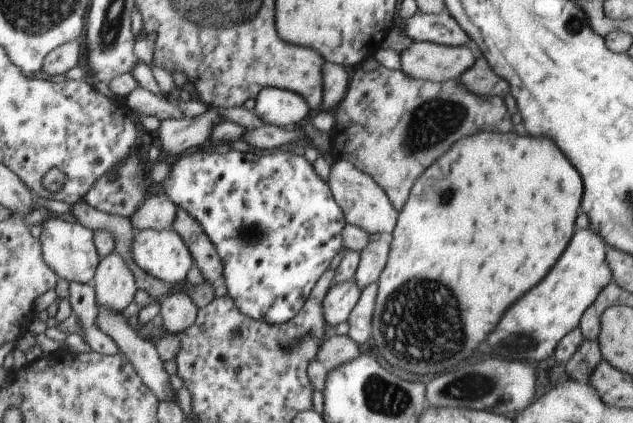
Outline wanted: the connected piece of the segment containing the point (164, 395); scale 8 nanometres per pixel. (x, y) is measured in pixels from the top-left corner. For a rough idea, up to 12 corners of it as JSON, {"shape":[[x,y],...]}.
{"shape":[[99,305],[98,326],[159,402],[176,402],[160,353],[122,313]]}

